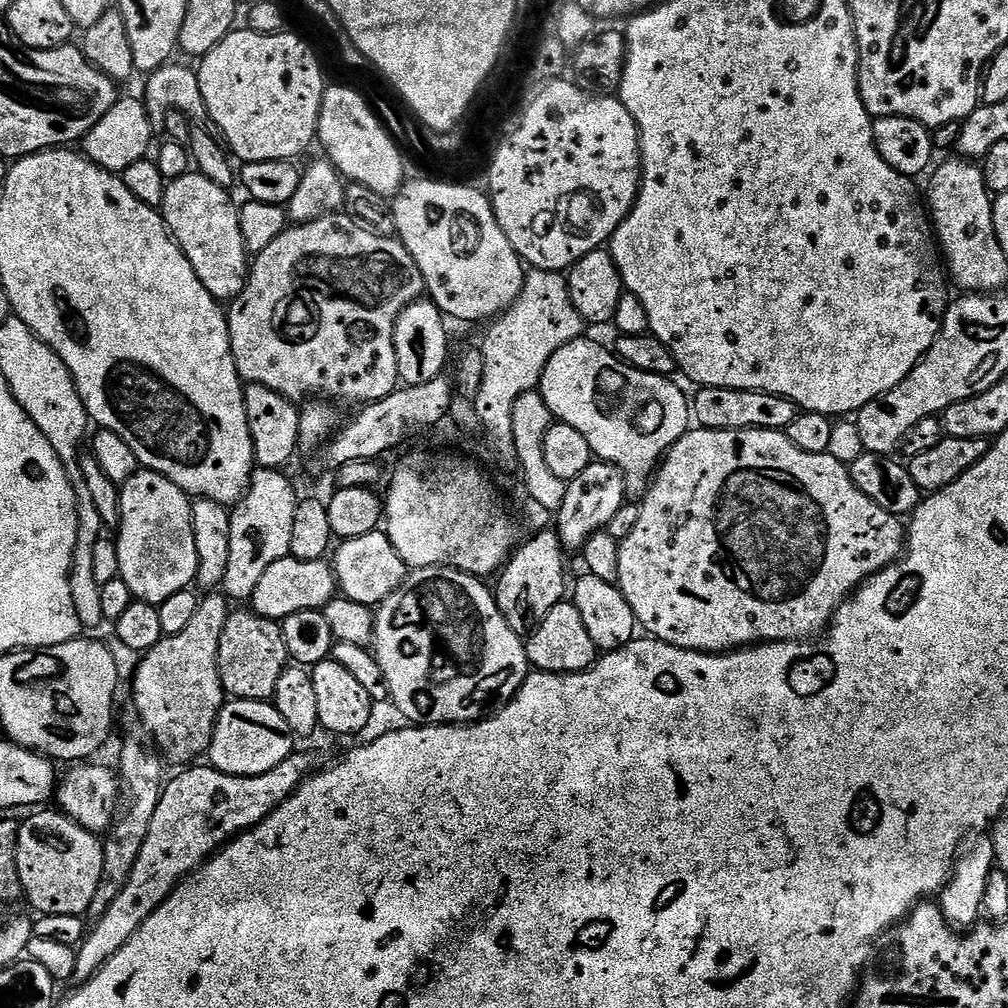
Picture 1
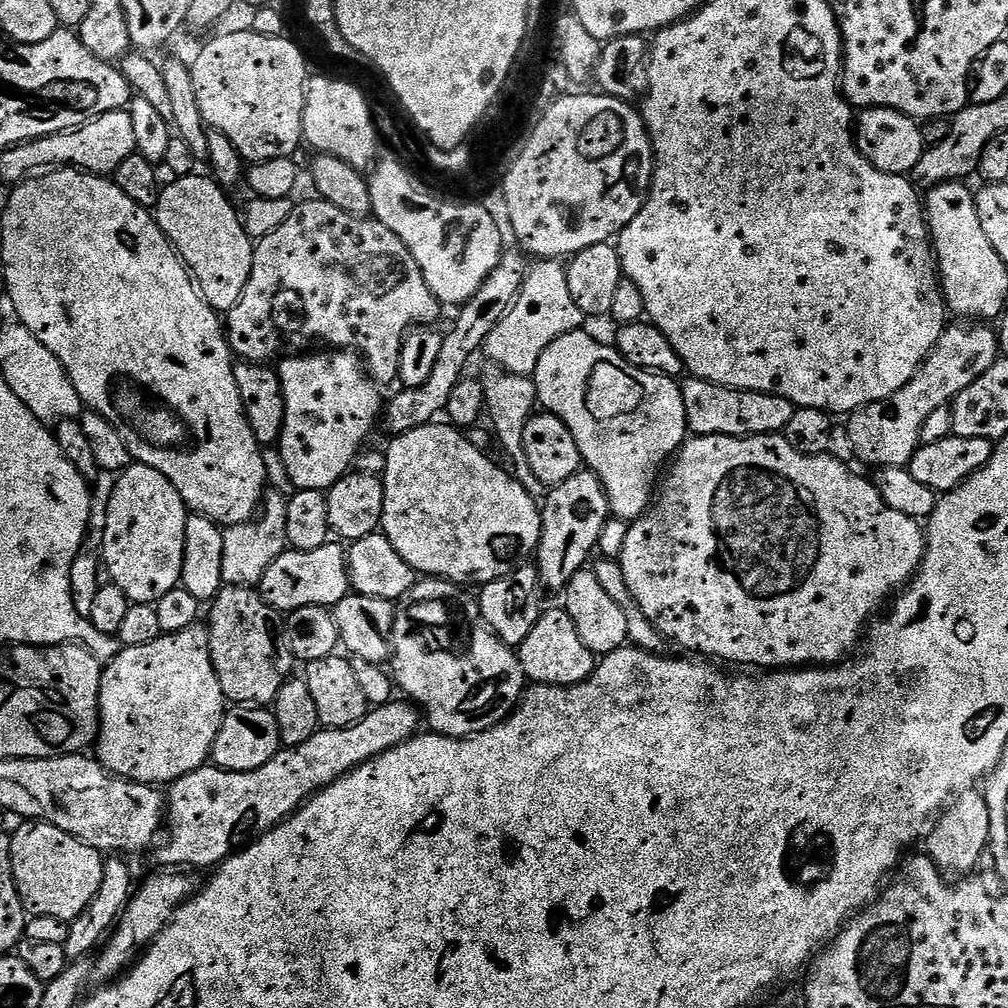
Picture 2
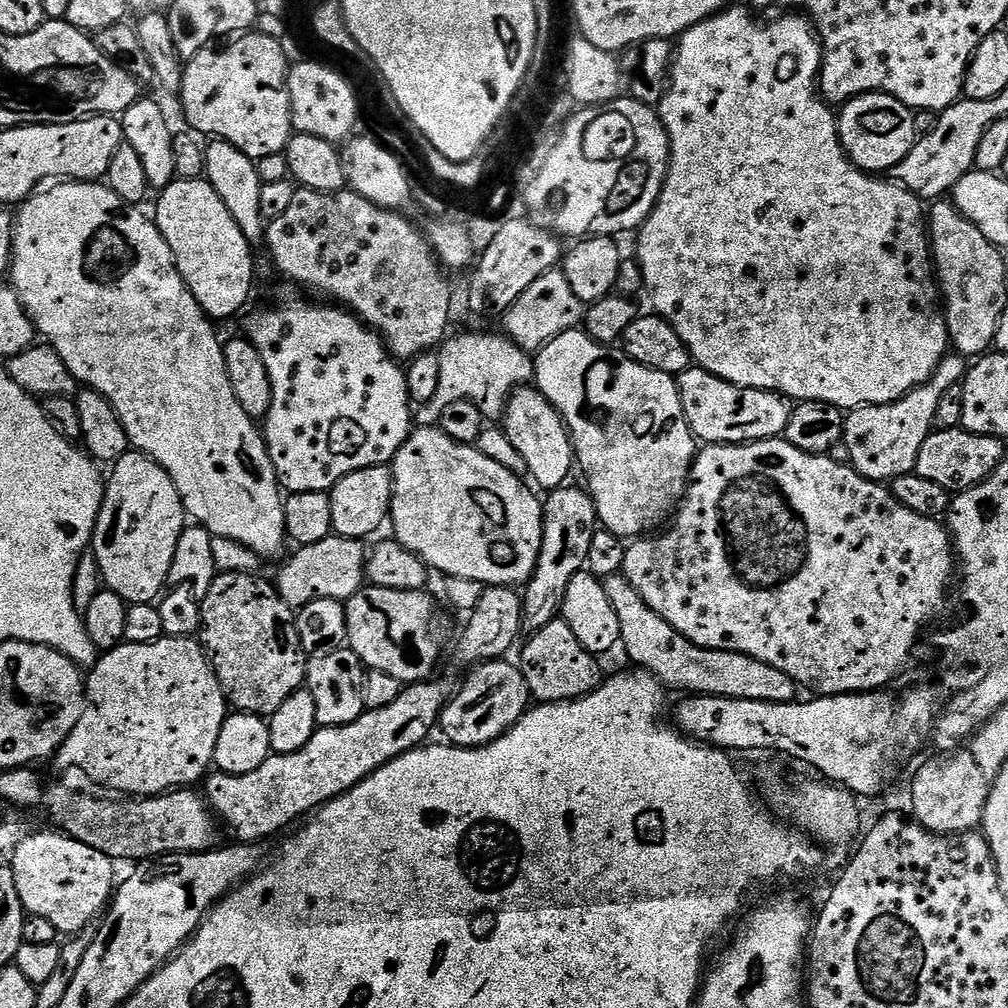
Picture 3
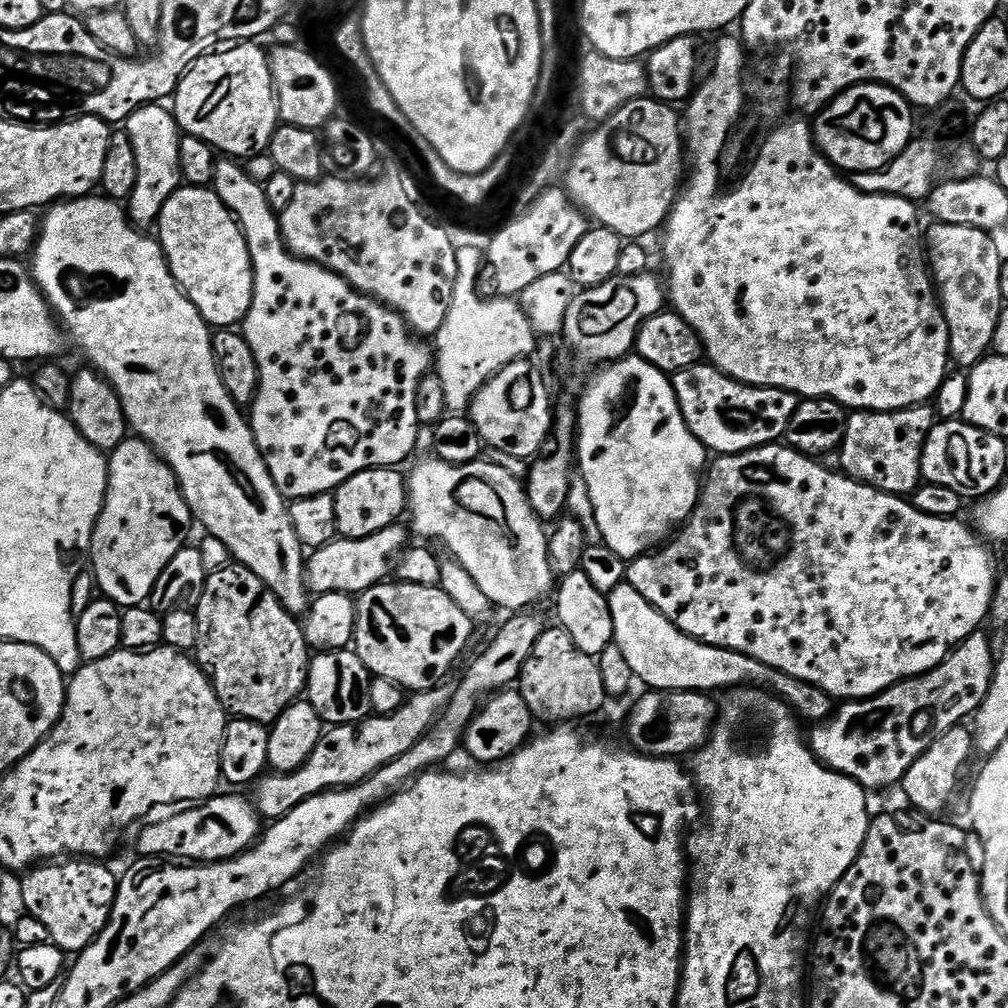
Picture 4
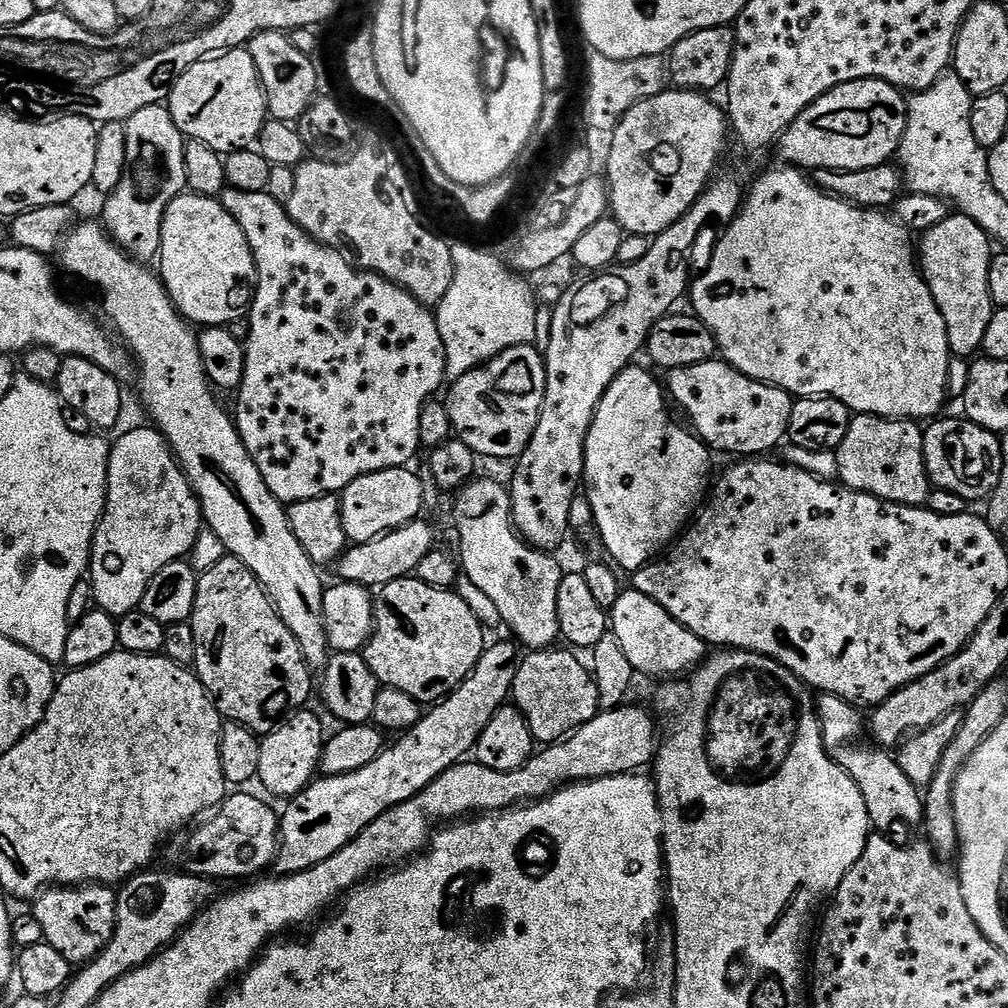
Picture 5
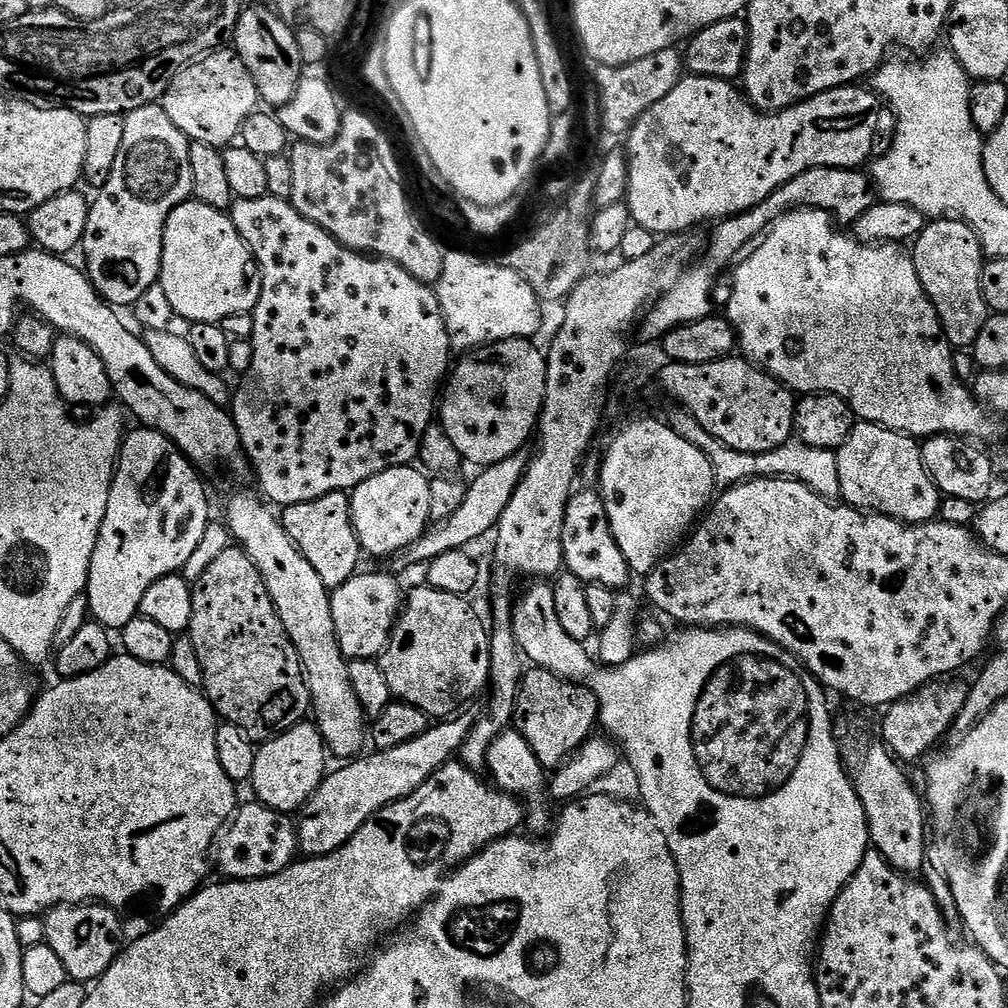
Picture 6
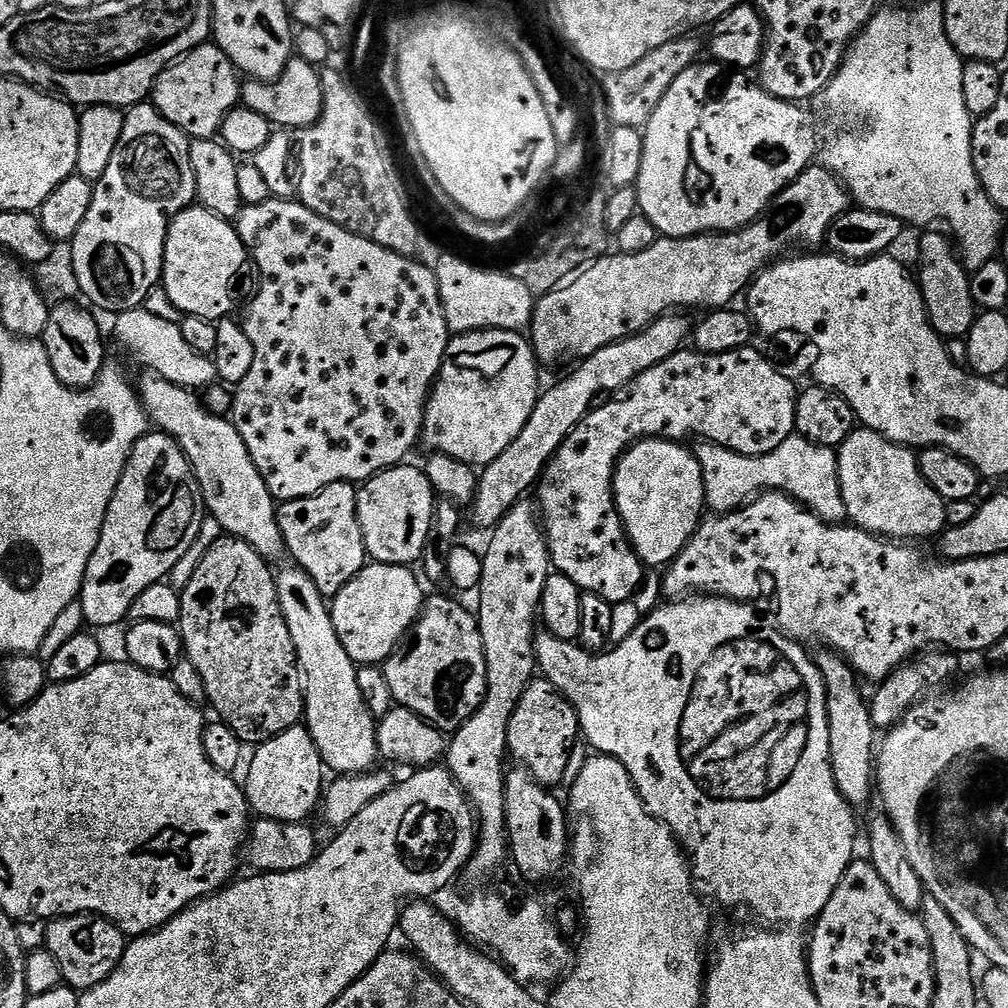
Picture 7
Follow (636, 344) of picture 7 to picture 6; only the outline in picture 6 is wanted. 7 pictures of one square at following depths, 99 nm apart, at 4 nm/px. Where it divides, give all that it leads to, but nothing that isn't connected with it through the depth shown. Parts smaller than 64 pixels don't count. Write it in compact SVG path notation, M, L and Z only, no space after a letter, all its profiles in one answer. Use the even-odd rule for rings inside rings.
M521 450L515 456L506 458L497 464L489 464L476 481L468 484L466 499L462 501L459 510L454 510L450 518L433 523L427 532L422 534L418 542L404 549L402 559L408 564L427 565L429 560L438 558L438 554L446 554L450 550L464 550L475 540L480 540L484 535L495 529L496 523L502 518L502 510L510 506L510 498L514 498L514 490L518 490L518 482L522 482L524 471L528 468L530 459L527 451Z

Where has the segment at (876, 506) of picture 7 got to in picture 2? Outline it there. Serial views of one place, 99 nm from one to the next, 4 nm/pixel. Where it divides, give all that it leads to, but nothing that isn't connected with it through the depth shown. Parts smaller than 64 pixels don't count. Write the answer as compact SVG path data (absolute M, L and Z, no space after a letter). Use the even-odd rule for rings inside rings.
M956 322L953 328L952 325L945 327L936 349L902 390L885 400L866 404L847 417L846 429L859 463L873 464L876 470L911 465L912 455L921 445L920 435L922 426L926 426L926 418L930 418L938 406L955 400L970 382L982 378L1001 355L997 333L988 328L991 327L984 322Z

